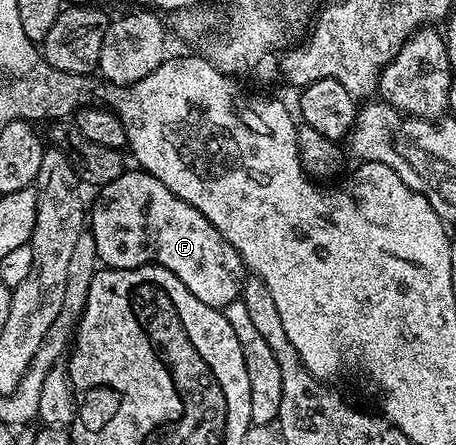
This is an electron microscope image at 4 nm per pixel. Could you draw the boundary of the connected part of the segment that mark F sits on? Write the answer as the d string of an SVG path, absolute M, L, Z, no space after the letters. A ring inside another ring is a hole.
M126 171L99 189L87 225L95 239L98 262L107 269L134 269L158 264L167 267L195 295L224 310L238 300L247 270L239 251L191 203L179 199L159 179L144 171Z

